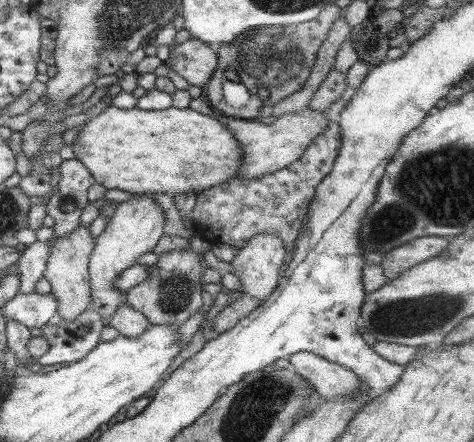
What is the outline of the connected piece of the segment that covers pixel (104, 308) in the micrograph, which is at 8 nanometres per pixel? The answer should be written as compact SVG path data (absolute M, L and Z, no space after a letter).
M152 195L133 196L132 200L119 204L117 215L108 224L106 230L98 237L90 268L94 302L92 308L97 310L107 325L111 325L117 308L126 302L127 293L118 290L117 282L124 270L135 265L143 254L152 252L161 236L166 220L164 210L152 200Z

